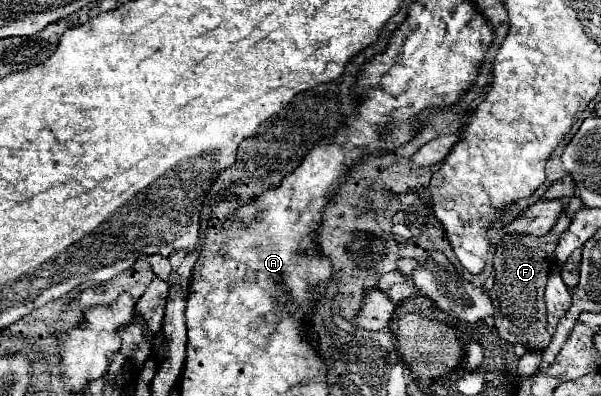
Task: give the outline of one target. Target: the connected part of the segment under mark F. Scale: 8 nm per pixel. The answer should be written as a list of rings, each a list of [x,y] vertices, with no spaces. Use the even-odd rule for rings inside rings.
[[[563,213],[557,225],[543,237],[535,235],[507,235],[495,251],[495,327],[501,339],[509,343],[519,343],[529,351],[547,349],[551,335],[547,333],[547,309],[545,309],[545,283],[555,262],[555,247],[561,233],[569,227],[569,219]],[[517,295],[517,297],[511,297]]]

